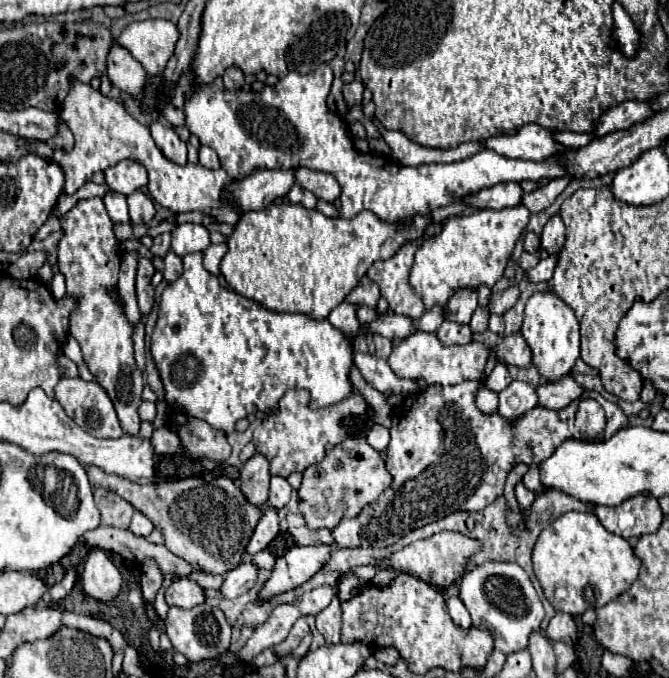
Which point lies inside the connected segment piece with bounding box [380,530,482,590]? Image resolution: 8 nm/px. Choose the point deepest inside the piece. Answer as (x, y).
(441, 559)

